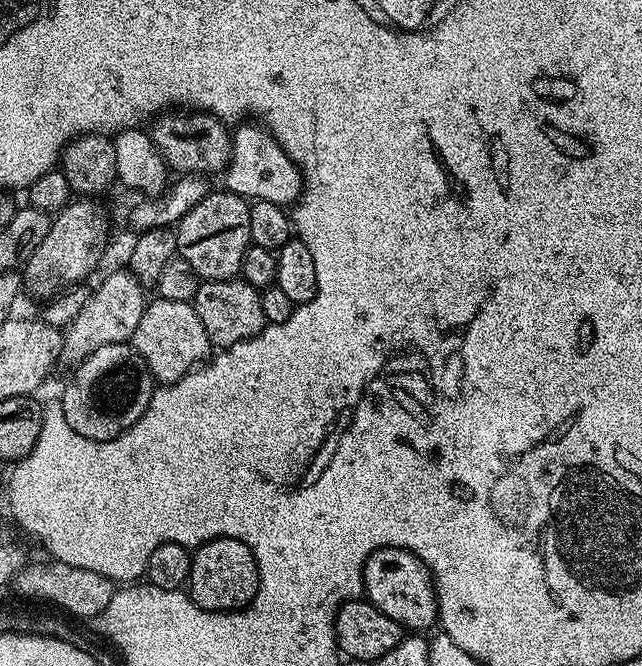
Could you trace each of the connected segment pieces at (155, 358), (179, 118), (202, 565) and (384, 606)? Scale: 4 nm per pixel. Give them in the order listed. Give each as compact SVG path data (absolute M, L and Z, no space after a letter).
M149 299L130 343L142 362L146 362L153 381L160 384L175 384L188 372L199 368L210 356L208 335L206 330L202 330L202 321L189 302Z
M165 111L151 121L150 135L167 167L176 174L220 174L228 167L228 159L232 157L232 132L229 125L208 112Z
M234 538L208 540L192 552L192 565L186 591L200 608L208 612L235 612L251 604L260 585L254 554Z
M379 548L370 554L364 567L364 596L406 630L424 630L438 620L436 586L432 571L405 548Z

